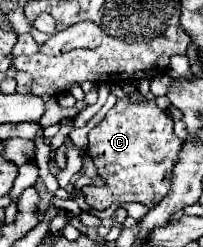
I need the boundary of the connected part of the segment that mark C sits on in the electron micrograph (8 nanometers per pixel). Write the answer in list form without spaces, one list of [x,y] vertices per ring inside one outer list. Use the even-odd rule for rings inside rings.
[[[118,99],[116,105],[104,115],[100,123],[96,123],[94,129],[88,133],[88,147],[86,153],[92,157],[92,161],[98,167],[98,175],[106,181],[102,189],[82,189],[86,195],[86,203],[92,209],[108,209],[108,207],[120,207],[124,203],[142,203],[148,209],[156,207],[160,199],[170,191],[172,185],[172,169],[178,161],[182,149],[182,141],[174,133],[174,121],[166,115],[164,109],[160,109],[154,101],[124,101]]]

